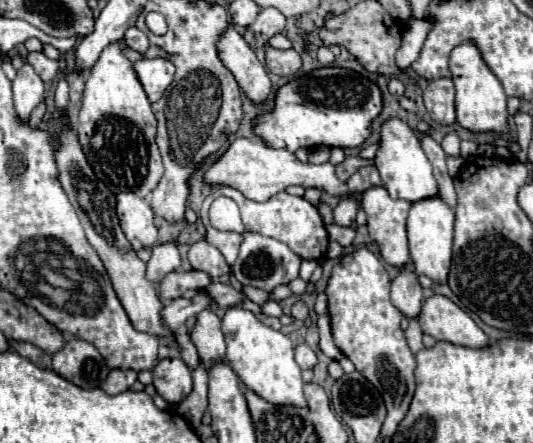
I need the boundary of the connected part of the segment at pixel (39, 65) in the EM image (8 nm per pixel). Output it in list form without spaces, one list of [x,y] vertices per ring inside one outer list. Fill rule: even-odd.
[[[28,52],[28,64],[38,72],[38,76],[46,82],[46,80],[52,80],[54,76],[60,74],[60,66],[56,60],[50,60],[46,58],[42,52]]]

